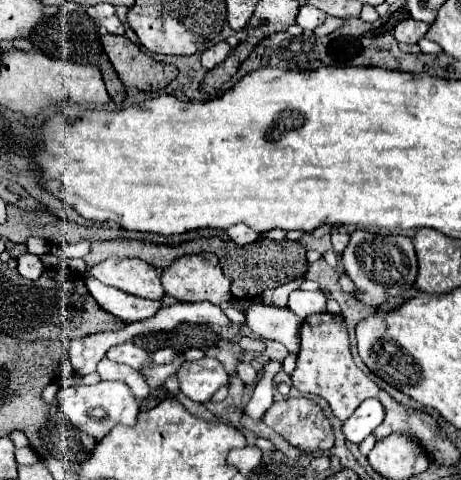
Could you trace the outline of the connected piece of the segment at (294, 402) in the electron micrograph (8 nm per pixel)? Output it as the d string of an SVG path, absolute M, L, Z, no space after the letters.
M297 397L297 399L281 399L275 401L263 415L263 421L275 429L285 441L289 441L293 447L297 447L299 451L305 451L309 455L321 453L321 451L329 451L333 447L335 435L331 429L331 423L325 419L323 411L319 405L315 405L313 401L305 399L305 397Z

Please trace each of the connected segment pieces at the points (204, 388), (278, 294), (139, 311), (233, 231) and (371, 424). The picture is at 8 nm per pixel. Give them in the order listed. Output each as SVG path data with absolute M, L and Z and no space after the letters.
M205 357L201 361L185 361L177 371L179 389L191 401L205 403L213 397L213 393L229 383L229 375L217 359Z
M301 275L297 281L291 281L289 285L281 285L273 291L265 291L261 297L257 297L255 301L239 301L243 305L243 309L247 309L251 303L269 303L269 305L275 305L275 307L285 307L287 305L287 297L291 291L299 289L299 285L305 281L305 275Z
M89 273L85 275L85 285L87 285L89 293L95 297L95 301L105 311L123 319L125 323L149 319L165 305L163 301L143 299L143 297L135 297L135 295L127 295L123 291L117 291L113 287L105 287L103 283L97 283L97 279L93 279Z
M239 223L239 225L235 225L235 227L229 227L229 229L227 229L227 235L229 235L231 241L237 243L237 245L249 245L249 243L255 243L255 241L259 239L259 233L255 233L251 227L247 227L247 225L243 225L243 223Z
M367 399L363 401L355 413L343 421L343 437L349 443L361 443L361 439L365 439L367 435L371 435L375 431L377 425L381 425L383 421L383 407L377 399Z

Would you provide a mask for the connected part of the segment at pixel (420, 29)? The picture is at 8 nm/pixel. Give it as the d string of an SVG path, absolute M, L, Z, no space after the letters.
M405 19L405 21L397 23L393 37L395 37L399 43L417 43L417 41L425 35L427 29L429 29L429 25L423 23L423 21Z

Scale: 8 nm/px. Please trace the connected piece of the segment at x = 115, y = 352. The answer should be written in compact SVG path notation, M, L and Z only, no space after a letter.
M123 343L123 345L117 345L117 347L111 347L107 351L107 357L111 361L117 361L117 363L125 363L133 369L139 369L147 363L149 359L149 353L143 351L141 347L137 347L135 343Z

